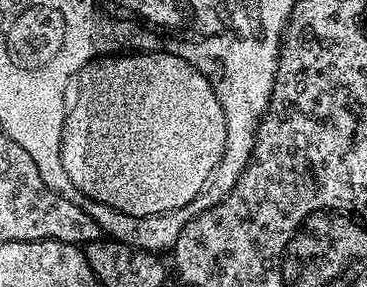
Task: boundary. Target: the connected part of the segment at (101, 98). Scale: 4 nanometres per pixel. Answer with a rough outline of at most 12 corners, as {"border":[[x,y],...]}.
{"border":[[163,52],[78,75],[62,168],[130,216],[192,206],[230,131]]}

